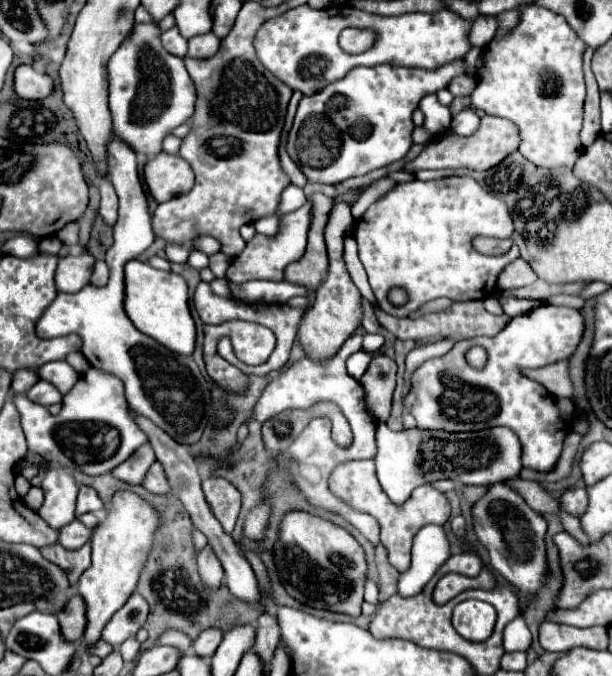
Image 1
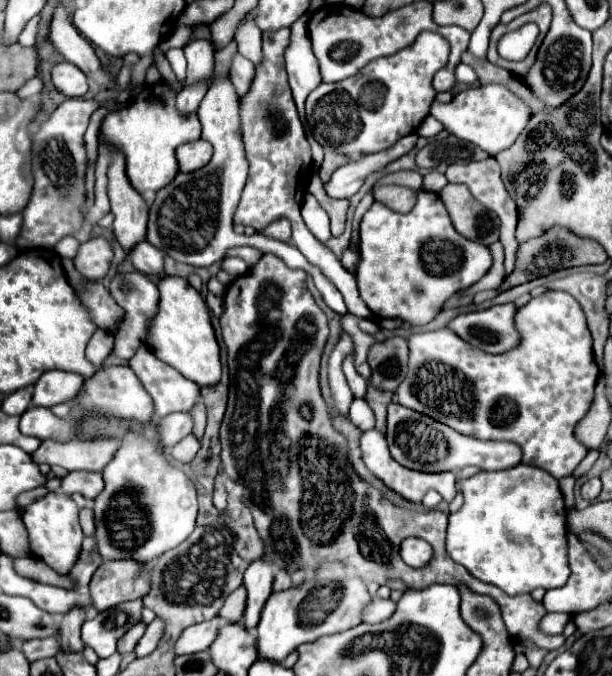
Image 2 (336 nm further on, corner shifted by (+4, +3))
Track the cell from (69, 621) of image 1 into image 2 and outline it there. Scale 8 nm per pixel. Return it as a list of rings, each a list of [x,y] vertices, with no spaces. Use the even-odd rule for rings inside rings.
[[[108,560],[92,576],[90,598],[98,612],[122,604],[128,600],[138,600],[150,592],[150,568],[146,564],[134,564],[134,560]]]

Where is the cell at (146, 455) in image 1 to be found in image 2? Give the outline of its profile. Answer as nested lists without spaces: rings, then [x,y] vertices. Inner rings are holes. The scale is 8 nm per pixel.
[[[174,412],[170,416],[164,416],[160,422],[160,434],[166,448],[172,448],[176,442],[180,442],[186,434],[192,432],[192,414],[190,412]]]

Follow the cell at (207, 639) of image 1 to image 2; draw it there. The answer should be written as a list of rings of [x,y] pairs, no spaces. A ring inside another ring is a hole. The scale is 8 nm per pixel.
[[[238,586],[224,602],[222,610],[220,610],[220,616],[228,622],[238,622],[242,620],[242,610],[246,608],[246,588],[244,586]]]

